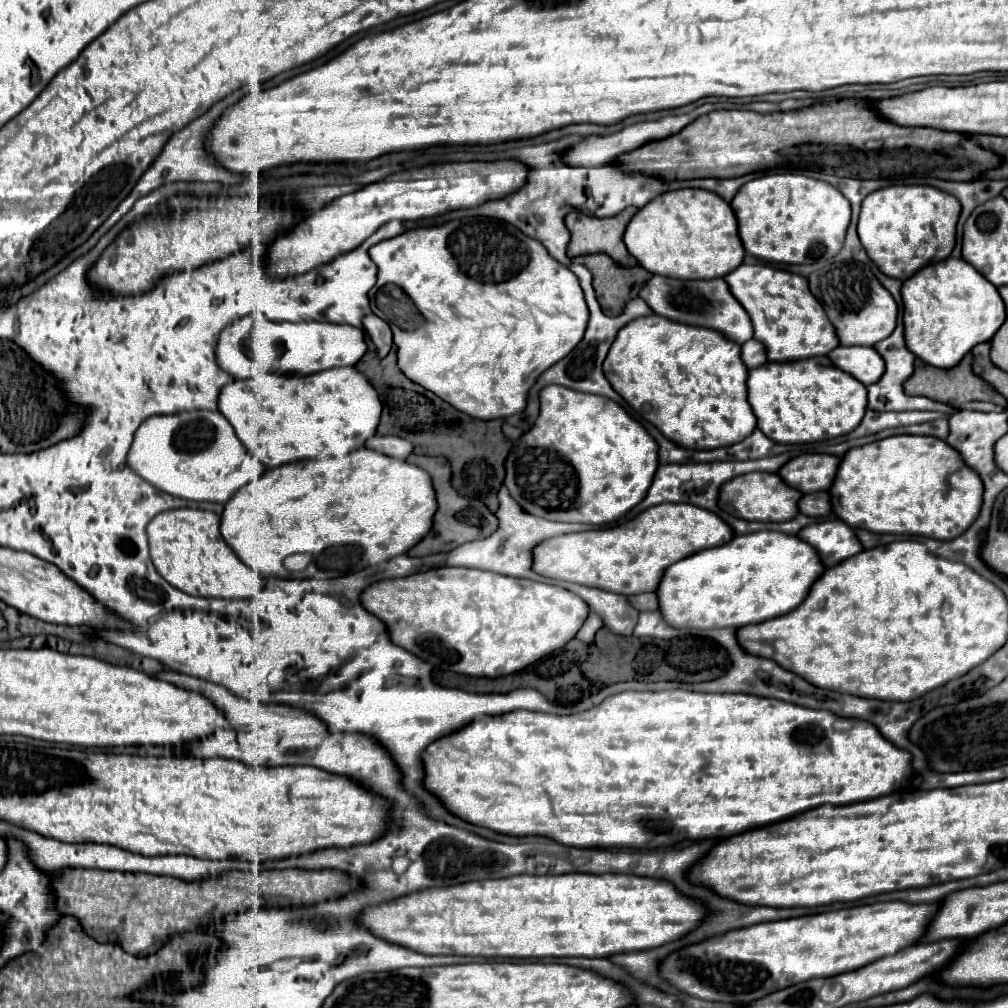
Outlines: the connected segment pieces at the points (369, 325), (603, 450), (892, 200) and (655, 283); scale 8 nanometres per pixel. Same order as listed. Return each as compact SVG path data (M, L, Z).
M367 315L367 317L363 319L363 327L365 327L365 331L369 333L371 341L375 343L379 359L387 357L387 353L389 353L391 347L393 347L393 333L391 333L389 323L383 321L383 319L377 317L377 315Z
M549 385L541 391L541 413L533 429L513 445L505 459L505 485L511 497L531 515L563 523L609 525L645 499L659 467L657 451L655 439L619 403L561 385Z
M895 185L873 191L865 197L857 231L869 259L879 271L905 281L921 267L939 263L951 255L959 215L961 203L945 191L927 185Z
M653 275L641 289L639 293L645 303L657 313L667 319L687 323L687 325L697 325L697 327L707 327L723 333L735 343L745 343L745 339L753 337L753 323L749 323L749 315L745 315L745 309L737 299L733 299L733 293L729 291L729 285L725 279L711 279L711 281L681 281L681 279L671 279L663 275Z

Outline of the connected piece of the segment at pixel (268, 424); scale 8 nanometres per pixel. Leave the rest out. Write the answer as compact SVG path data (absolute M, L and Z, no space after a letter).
M337 367L305 377L265 375L233 381L219 395L219 411L233 425L239 441L269 469L361 449L377 433L381 409L375 387L355 367Z

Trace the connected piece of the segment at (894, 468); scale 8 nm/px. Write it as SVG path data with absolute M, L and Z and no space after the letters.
M897 435L881 439L879 443L869 443L855 447L841 459L837 477L829 489L833 501L833 513L849 523L851 527L861 527L873 533L893 533L893 535L921 535L939 541L951 541L965 533L971 523L979 517L983 505L983 483L977 471L965 467L965 461L953 447L937 437L923 435Z

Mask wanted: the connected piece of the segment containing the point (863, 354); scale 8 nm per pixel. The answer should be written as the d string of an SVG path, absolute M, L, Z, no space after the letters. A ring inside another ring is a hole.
M837 347L829 353L829 359L841 371L853 375L863 385L877 383L885 371L885 361L873 347Z

